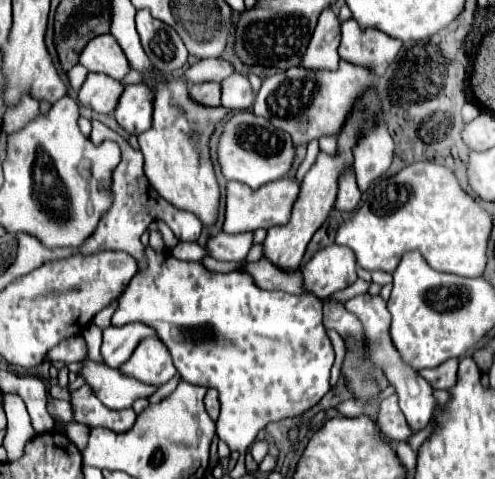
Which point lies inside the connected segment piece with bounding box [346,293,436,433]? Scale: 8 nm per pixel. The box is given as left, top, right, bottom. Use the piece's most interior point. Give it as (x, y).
(416, 401)

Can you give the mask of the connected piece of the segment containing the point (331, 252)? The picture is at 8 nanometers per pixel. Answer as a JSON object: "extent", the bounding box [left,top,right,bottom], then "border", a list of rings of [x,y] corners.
{"extent":[300,245,358,299],"border":[[[330,245],[316,251],[314,257],[300,267],[300,273],[306,293],[312,293],[320,299],[350,287],[358,279],[354,251],[340,245]]]}

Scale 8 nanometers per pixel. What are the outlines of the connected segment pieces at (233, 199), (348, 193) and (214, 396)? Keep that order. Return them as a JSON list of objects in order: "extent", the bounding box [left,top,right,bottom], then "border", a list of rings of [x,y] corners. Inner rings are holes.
[{"extent":[224,177,300,233],"border":[[[284,177],[272,181],[260,189],[250,189],[238,181],[226,183],[226,211],[224,211],[224,233],[252,233],[256,229],[270,229],[274,225],[284,225],[290,219],[294,199],[298,195],[300,183],[294,177]]]},{"extent":[336,165,360,211],"border":[[[348,165],[346,171],[338,177],[338,195],[336,195],[336,209],[340,211],[352,211],[360,201],[360,189],[356,185],[354,167]]]},{"extent":[204,389,220,421],"border":[[[208,389],[208,391],[206,391],[204,407],[206,407],[208,415],[216,421],[216,419],[218,419],[218,413],[220,413],[220,401],[218,401],[218,391],[216,391],[216,389]]]}]

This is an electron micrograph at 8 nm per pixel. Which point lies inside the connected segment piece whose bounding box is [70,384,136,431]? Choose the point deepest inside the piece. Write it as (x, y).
(87, 408)

